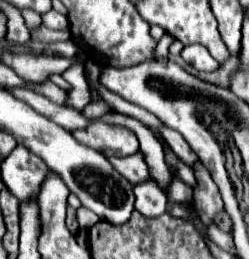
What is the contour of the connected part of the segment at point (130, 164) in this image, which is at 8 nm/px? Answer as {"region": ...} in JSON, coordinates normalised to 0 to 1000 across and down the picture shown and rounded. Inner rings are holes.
{"region":[[[562,583],[506,606],[434,606],[434,618],[506,691],[522,691],[530,714],[554,714],[554,707],[618,691],[602,676],[602,653],[594,653],[594,637],[578,622],[578,598]]]}

